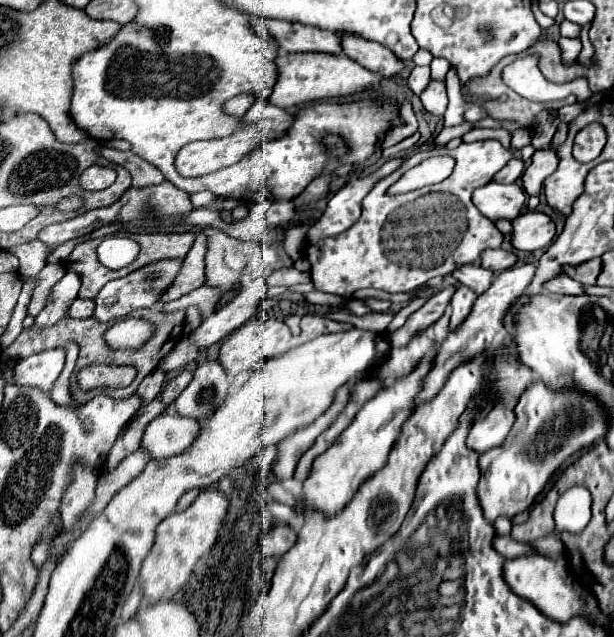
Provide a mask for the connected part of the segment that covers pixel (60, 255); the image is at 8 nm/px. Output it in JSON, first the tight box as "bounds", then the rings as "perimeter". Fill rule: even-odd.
{"bounds":[47,239,83,263],"perimeter":[[[73,239],[73,241],[61,245],[55,253],[51,253],[51,255],[47,257],[47,263],[63,263],[63,261],[67,259],[67,255],[73,251],[73,247],[75,247],[77,243],[81,243],[81,241],[83,241],[83,239]]]}

